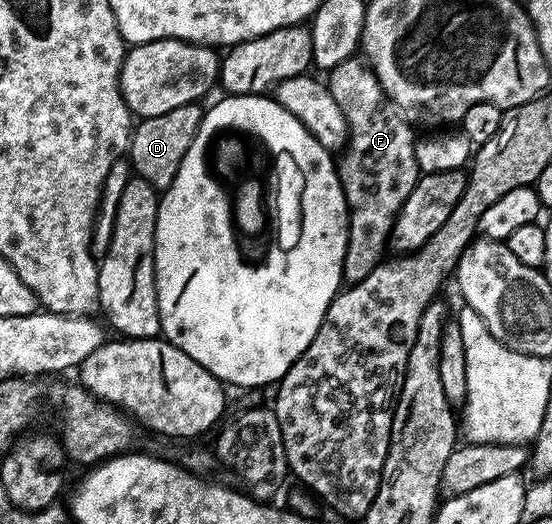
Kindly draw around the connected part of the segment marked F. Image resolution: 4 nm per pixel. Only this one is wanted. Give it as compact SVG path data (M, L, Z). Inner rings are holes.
M362 59L343 60L340 64L335 64L331 68L331 73L325 76L325 83L329 94L333 94L333 99L337 101L337 106L341 106L341 114L345 114L345 122L347 123L347 147L342 149L341 155L337 160L339 169L339 181L343 187L343 193L347 199L347 249L345 250L345 262L343 263L343 279L348 285L356 284L366 278L370 272L384 259L383 251L389 248L391 239L391 231L395 228L395 219L399 216L401 206L405 206L405 198L409 198L409 194L413 194L413 186L419 180L421 175L417 166L417 156L415 154L415 141L417 139L416 129L408 124L407 119L399 113L395 103L393 103L385 94L385 90L381 90L381 86L377 82L377 78L373 74L373 70L367 67Z

